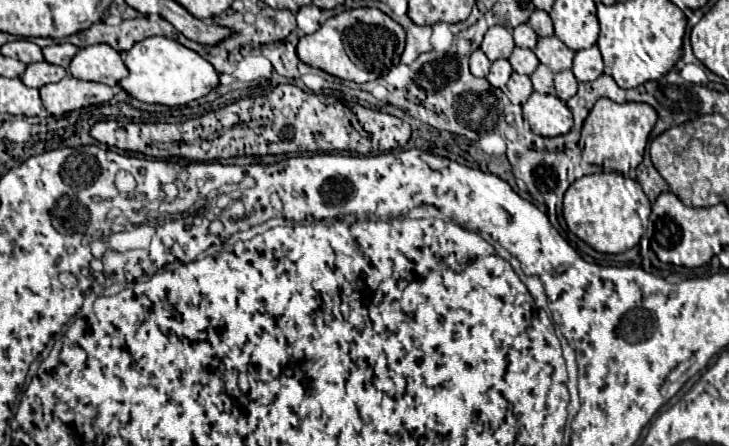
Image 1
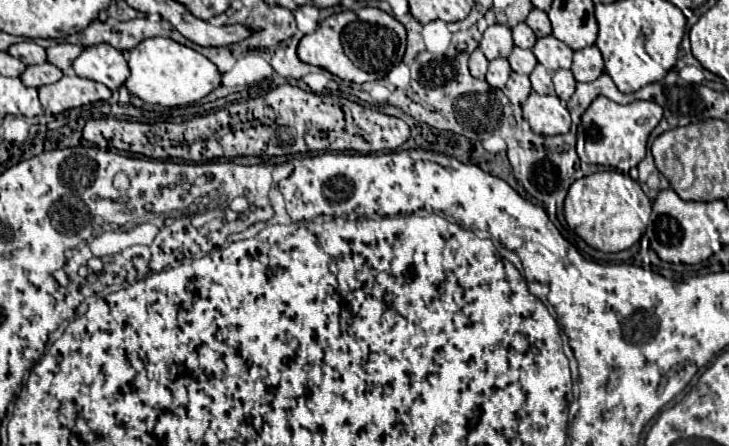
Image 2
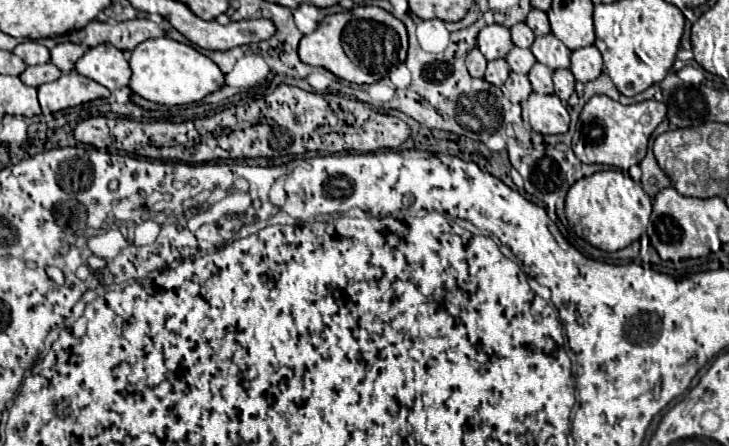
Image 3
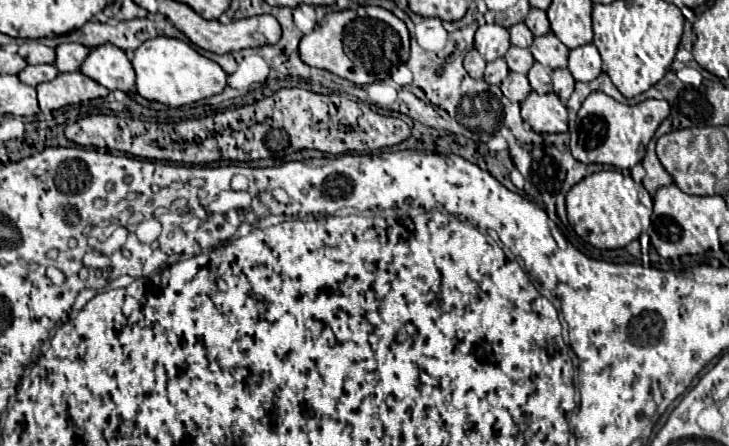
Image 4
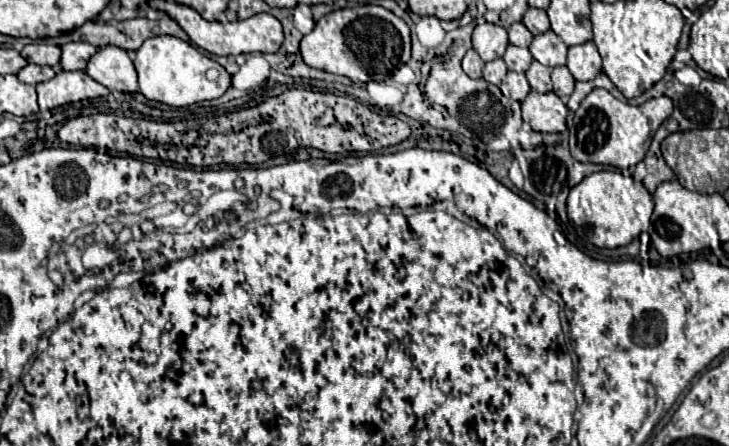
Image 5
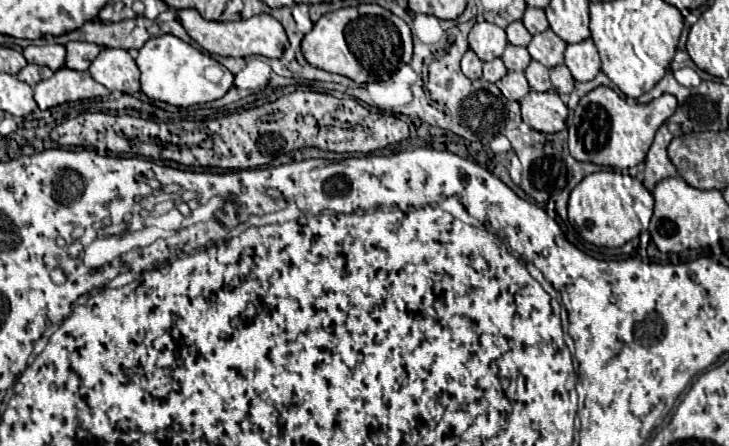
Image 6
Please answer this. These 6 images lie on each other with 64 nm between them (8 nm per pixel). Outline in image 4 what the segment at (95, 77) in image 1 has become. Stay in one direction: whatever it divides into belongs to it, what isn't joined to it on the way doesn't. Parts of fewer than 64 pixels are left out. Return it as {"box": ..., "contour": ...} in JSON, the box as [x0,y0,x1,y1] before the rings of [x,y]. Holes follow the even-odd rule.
{"box":[80,44,134,90],"contour":[[[102,44],[92,48],[80,66],[80,72],[108,90],[134,90],[134,68],[124,50],[114,44]]]}

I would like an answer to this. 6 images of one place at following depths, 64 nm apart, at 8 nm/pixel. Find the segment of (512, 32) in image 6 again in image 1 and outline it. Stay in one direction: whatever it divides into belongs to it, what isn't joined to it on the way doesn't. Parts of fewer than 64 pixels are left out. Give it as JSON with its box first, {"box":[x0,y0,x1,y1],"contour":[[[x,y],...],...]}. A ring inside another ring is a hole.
{"box":[514,24,538,50],"contour":[[[520,24],[520,26],[514,28],[514,42],[520,48],[530,48],[532,50],[536,46],[536,42],[538,42],[538,36],[528,24]]]}

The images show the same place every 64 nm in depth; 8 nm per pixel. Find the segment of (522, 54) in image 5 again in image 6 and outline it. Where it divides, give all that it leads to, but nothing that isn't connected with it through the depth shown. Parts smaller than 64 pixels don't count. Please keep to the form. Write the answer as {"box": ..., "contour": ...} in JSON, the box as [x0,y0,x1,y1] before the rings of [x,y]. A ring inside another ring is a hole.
{"box":[502,44,532,72],"contour":[[[508,44],[504,54],[502,54],[502,60],[506,64],[508,70],[514,70],[514,72],[524,72],[532,60],[532,56],[528,54],[526,48],[520,48],[520,46],[514,46],[514,44]]]}

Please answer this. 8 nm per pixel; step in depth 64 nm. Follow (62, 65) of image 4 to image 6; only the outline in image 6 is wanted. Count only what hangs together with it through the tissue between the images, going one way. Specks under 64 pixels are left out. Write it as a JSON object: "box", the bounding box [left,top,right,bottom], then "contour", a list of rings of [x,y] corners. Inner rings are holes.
{"box":[66,42,100,70],"contour":[[[68,42],[66,44],[66,68],[70,70],[88,70],[90,62],[98,56],[100,46],[88,42]]]}

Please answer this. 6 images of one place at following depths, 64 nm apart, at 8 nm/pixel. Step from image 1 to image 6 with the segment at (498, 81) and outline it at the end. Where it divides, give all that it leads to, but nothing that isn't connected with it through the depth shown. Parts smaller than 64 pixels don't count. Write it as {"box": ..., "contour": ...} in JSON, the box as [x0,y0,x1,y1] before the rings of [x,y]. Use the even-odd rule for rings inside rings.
{"box":[482,58,506,82],"contour":[[[502,58],[484,62],[484,76],[482,76],[484,80],[488,80],[488,82],[498,82],[504,74],[506,74],[506,66],[504,66]]]}

